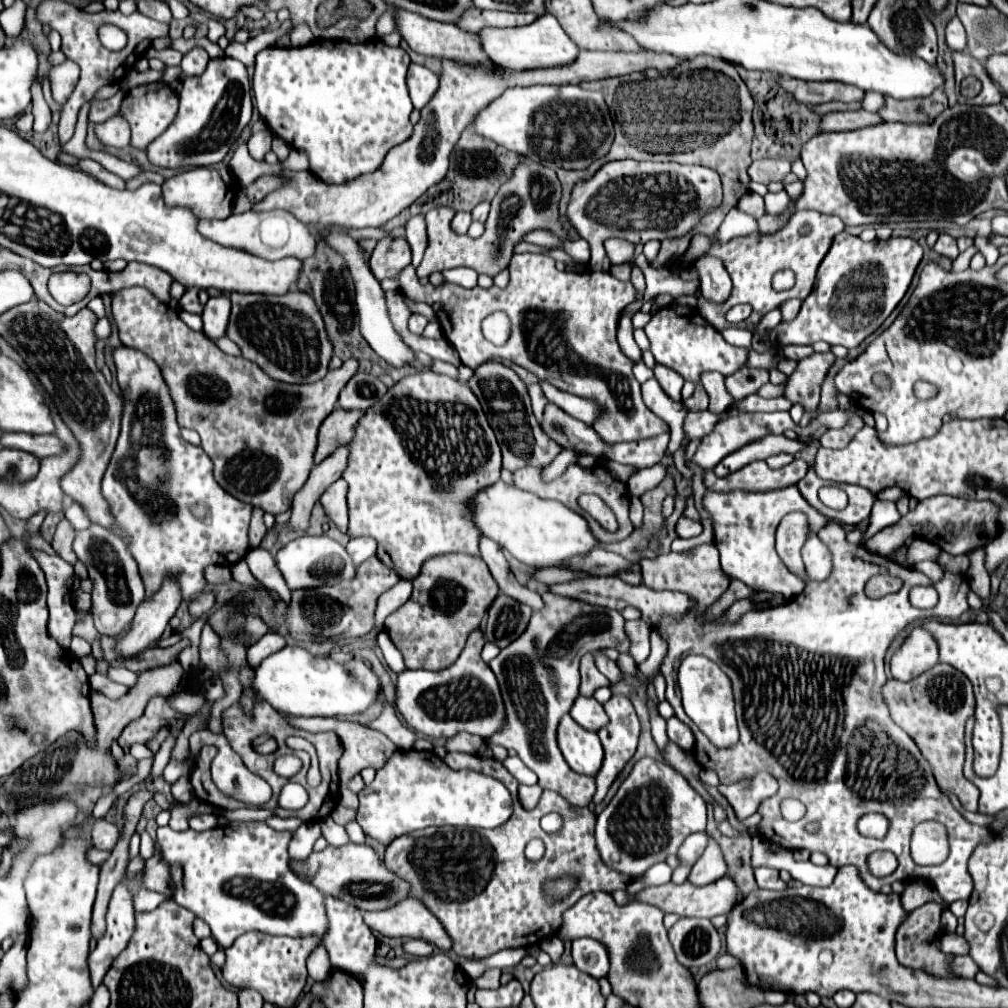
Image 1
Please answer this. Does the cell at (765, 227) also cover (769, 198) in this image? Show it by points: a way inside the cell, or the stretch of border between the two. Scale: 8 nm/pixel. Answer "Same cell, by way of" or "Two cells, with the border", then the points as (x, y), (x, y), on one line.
Two cells, with the border (765, 213), (767, 213), (767, 215), (772, 215), (773, 217), (779, 217), (779, 215), (783, 215), (785, 211), (789, 211), (789, 207), (791, 207)

